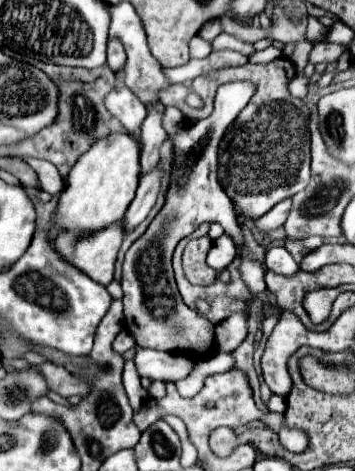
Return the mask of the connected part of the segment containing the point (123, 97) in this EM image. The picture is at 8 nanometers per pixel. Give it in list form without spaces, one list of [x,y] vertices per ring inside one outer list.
[[[124,69],[116,73],[116,87],[106,95],[104,103],[110,115],[116,115],[116,119],[126,127],[126,131],[132,131],[134,135],[140,133],[140,125],[146,117],[146,107],[124,85]]]

